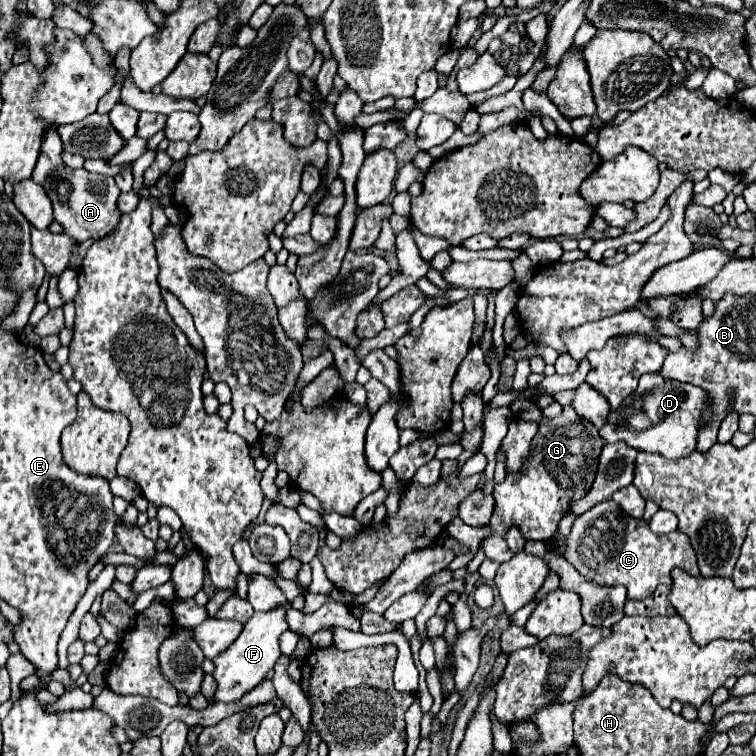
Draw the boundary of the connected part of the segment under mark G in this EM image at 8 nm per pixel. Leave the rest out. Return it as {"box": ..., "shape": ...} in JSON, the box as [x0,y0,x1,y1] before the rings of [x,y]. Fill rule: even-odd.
{"box":[446,406,604,552],"shape":[[[564,406],[564,412],[558,418],[540,422],[538,434],[532,440],[530,458],[524,462],[522,470],[518,474],[508,474],[502,484],[494,486],[496,506],[494,506],[494,514],[490,518],[490,524],[474,528],[474,526],[466,526],[459,517],[456,517],[446,526],[446,530],[460,546],[470,548],[472,552],[478,550],[478,544],[484,538],[488,538],[488,536],[504,536],[506,530],[510,530],[512,526],[516,526],[526,540],[550,540],[552,534],[558,528],[558,522],[568,512],[570,502],[576,502],[576,500],[584,498],[584,494],[588,494],[588,486],[592,486],[594,476],[596,476],[598,456],[600,456],[602,446],[604,446],[604,442],[600,440],[598,430],[588,420],[580,418],[576,414],[576,410],[572,410],[572,406]]]}

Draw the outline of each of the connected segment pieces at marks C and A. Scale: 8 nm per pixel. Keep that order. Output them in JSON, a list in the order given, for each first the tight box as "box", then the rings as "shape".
[{"box":[564,500,700,600],"shape":[[[612,500],[600,502],[574,522],[564,556],[584,578],[596,584],[626,586],[630,600],[648,598],[658,584],[670,586],[670,572],[674,566],[680,566],[692,576],[700,576],[696,552],[686,534],[672,532],[658,536],[648,528],[646,520],[630,518]]]},{"box":[32,126,122,242],"shape":[[[48,126],[48,130],[44,132],[44,144],[42,144],[32,180],[44,186],[54,206],[54,218],[64,226],[64,232],[68,236],[72,236],[78,242],[84,242],[86,238],[102,238],[116,228],[122,216],[116,208],[120,190],[114,184],[112,176],[104,176],[104,182],[102,182],[98,174],[90,174],[82,168],[72,170],[70,166],[66,166],[62,160],[62,148],[64,144],[60,142],[58,126]]]}]

